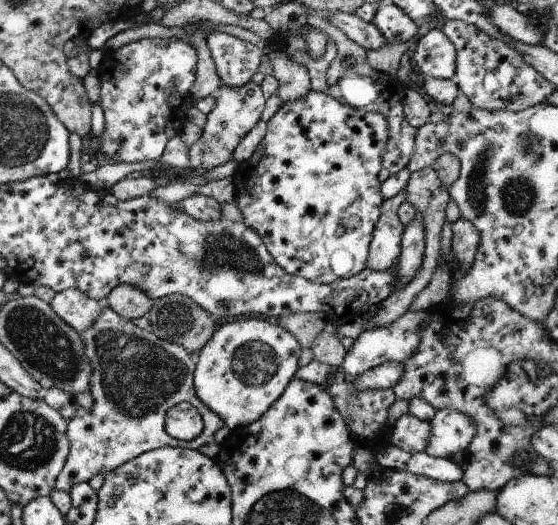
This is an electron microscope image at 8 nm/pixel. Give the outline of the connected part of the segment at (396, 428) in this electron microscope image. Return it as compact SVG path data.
M410 413L403 414L392 426L390 444L405 452L423 453L430 436L430 422L423 422Z

